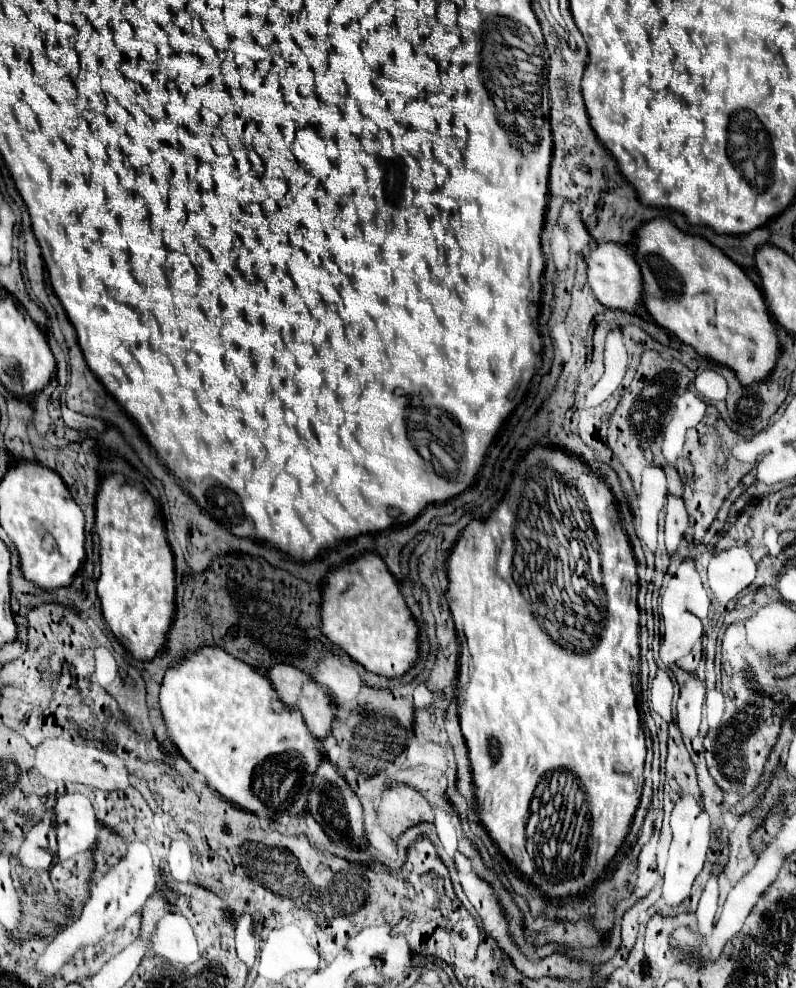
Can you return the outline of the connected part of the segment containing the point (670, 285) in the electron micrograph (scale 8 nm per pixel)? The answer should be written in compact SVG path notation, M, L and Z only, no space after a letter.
M652 219L636 233L634 255L644 277L644 305L654 321L690 345L698 355L730 367L740 385L752 385L768 379L776 367L780 343L774 321L760 287L730 259L722 249L702 237L692 237L674 227L668 219Z

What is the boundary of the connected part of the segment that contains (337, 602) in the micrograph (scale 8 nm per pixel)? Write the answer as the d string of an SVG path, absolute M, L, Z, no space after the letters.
M364 553L350 565L328 573L322 591L322 625L326 637L370 673L388 679L402 677L418 661L418 625L396 579L374 553Z

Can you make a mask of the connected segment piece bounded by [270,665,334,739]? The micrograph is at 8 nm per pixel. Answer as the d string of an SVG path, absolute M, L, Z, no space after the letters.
M274 665L274 669L270 669L270 681L274 683L280 699L302 713L308 729L318 739L330 735L334 701L326 689L322 689L308 673L292 665Z

